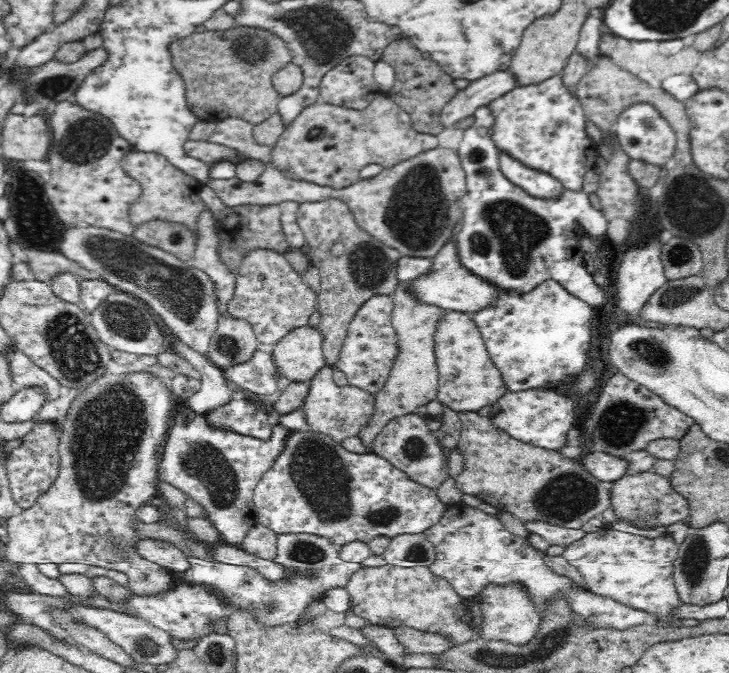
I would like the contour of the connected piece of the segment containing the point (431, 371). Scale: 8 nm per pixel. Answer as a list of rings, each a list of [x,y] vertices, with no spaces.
[[[400,282],[396,290],[392,293],[393,312],[391,322],[397,334],[397,343],[399,344],[399,353],[393,362],[386,384],[375,394],[374,412],[364,424],[357,437],[364,443],[366,450],[364,452],[372,452],[373,440],[376,435],[392,420],[400,416],[414,413],[418,406],[428,404],[431,400],[437,398],[437,390],[439,387],[439,372],[435,357],[435,333],[436,327],[440,324],[440,320],[445,316],[445,310],[436,305],[427,305],[420,303],[416,296],[412,296],[410,289],[411,284]]]

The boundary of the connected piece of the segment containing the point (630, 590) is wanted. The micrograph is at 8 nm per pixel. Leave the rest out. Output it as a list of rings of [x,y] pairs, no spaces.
[[[600,528],[569,544],[562,555],[578,569],[588,591],[668,622],[668,610],[681,604],[673,579],[678,549],[679,544],[670,534],[652,539],[612,528]]]

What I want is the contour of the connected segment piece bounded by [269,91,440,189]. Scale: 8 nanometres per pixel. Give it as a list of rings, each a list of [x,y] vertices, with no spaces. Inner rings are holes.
[[[377,91],[364,109],[322,102],[308,105],[284,129],[269,151],[270,165],[278,169],[292,169],[296,178],[320,187],[342,189],[360,179],[360,170],[365,165],[379,164],[384,169],[390,168],[436,147],[440,147],[436,135],[416,132],[409,114],[388,94]]]

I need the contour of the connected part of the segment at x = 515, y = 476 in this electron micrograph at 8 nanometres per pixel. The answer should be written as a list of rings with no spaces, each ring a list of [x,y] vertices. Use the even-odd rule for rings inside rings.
[[[458,412],[458,416],[461,433],[457,450],[464,458],[464,470],[453,479],[463,494],[474,495],[500,510],[511,512],[524,522],[546,521],[548,524],[571,529],[581,529],[587,520],[601,516],[611,508],[610,494],[608,494],[610,490],[604,488],[603,482],[594,478],[588,469],[580,468],[574,459],[568,459],[557,451],[516,440],[492,423],[490,416],[480,416],[476,412]]]

